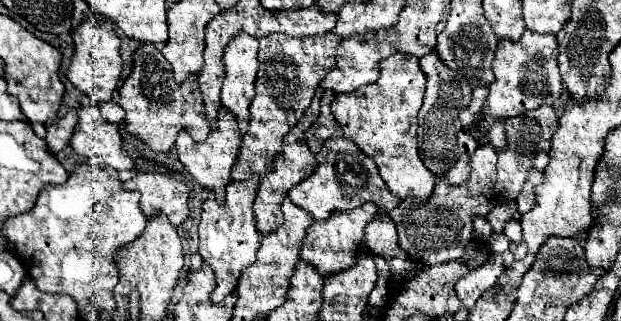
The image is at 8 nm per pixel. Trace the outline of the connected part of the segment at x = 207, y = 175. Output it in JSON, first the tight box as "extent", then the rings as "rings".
{"extent":[176,106,240,200],"rings":[[[220,106],[218,112],[218,130],[212,130],[206,138],[206,142],[194,142],[190,138],[190,134],[186,134],[182,130],[182,134],[178,134],[176,138],[176,150],[178,150],[178,158],[180,162],[186,166],[186,170],[206,188],[212,188],[216,192],[216,200],[224,194],[226,186],[230,184],[230,172],[232,166],[236,162],[238,156],[238,148],[240,148],[240,130],[238,130],[238,122],[234,118],[234,114],[230,114],[224,106]]]}

